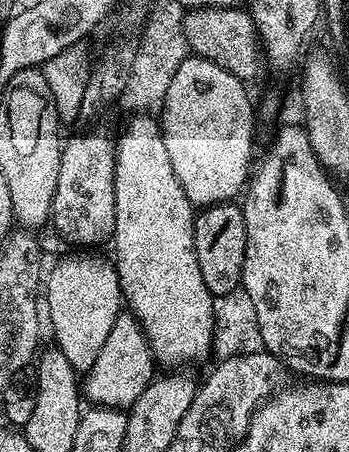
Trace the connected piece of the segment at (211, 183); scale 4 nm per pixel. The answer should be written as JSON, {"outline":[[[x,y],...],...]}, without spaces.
{"outline":[[[192,54],[188,57],[179,69],[173,81],[169,84],[169,91],[165,95],[164,107],[161,112],[161,126],[163,128],[163,140],[165,141],[165,149],[169,153],[169,162],[173,164],[173,173],[177,173],[177,181],[181,181],[181,189],[185,189],[185,197],[196,208],[202,209],[211,207],[215,203],[229,203],[236,198],[235,194],[242,192],[249,182],[249,172],[253,167],[253,159],[251,163],[251,138],[255,135],[255,119],[257,120],[257,111],[251,107],[251,99],[247,96],[244,80],[233,77],[233,73],[229,73],[225,69],[221,69],[221,65],[213,65],[213,61],[203,59],[201,56]]]}

